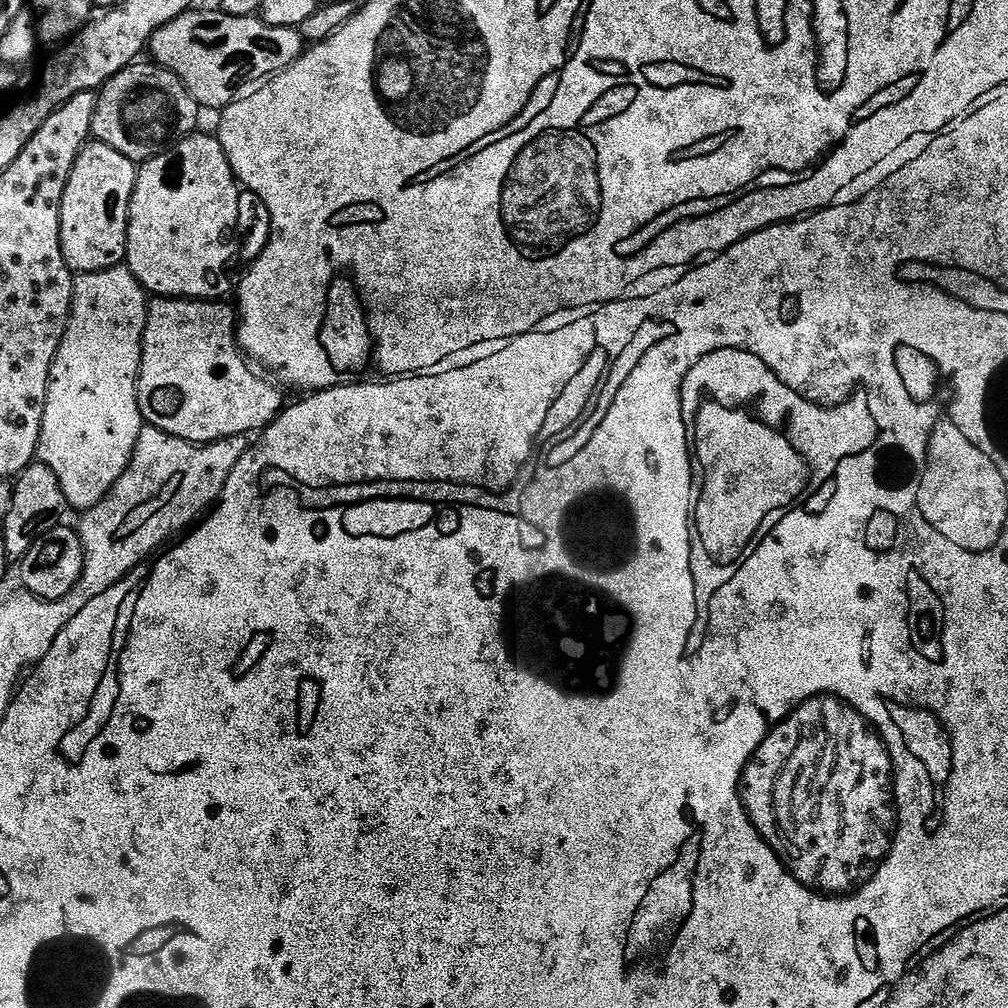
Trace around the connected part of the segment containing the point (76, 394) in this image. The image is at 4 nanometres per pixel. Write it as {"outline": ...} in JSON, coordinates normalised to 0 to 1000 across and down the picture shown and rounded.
{"outline":[[[126,264],[74,275],[71,311],[67,313],[67,322],[50,367],[42,427],[36,443],[36,456],[54,466],[54,474],[62,482],[63,499],[68,505],[86,506],[105,494],[117,474],[121,474],[133,442],[137,442],[137,431],[145,424],[137,403],[137,371],[148,301],[148,291]]]}

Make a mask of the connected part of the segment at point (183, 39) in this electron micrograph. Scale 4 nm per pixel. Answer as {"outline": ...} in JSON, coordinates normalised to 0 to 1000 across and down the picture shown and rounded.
{"outline":[[[217,10],[198,11],[181,14],[154,32],[149,56],[151,52],[154,63],[170,69],[183,82],[199,108],[220,109],[231,103],[239,94],[241,83],[253,84],[284,70],[303,51],[304,42],[295,29],[264,26],[257,15],[232,18]]]}

